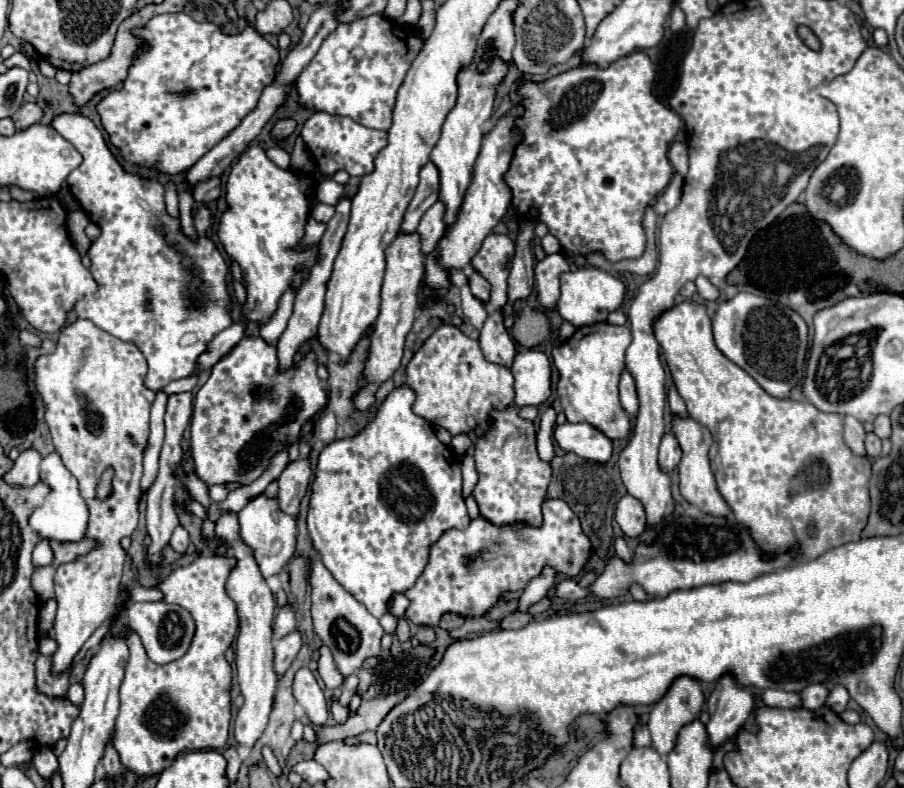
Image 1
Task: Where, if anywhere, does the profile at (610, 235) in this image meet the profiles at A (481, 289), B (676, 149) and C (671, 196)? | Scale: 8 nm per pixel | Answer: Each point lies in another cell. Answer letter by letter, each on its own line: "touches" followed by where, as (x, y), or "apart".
A: apart
B: touches (669, 159)
C: touches (664, 189)

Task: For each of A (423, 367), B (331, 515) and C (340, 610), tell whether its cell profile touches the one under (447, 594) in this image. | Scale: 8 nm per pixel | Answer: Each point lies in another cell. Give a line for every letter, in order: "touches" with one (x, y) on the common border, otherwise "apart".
A: apart
B: touches (430, 549)
C: apart

